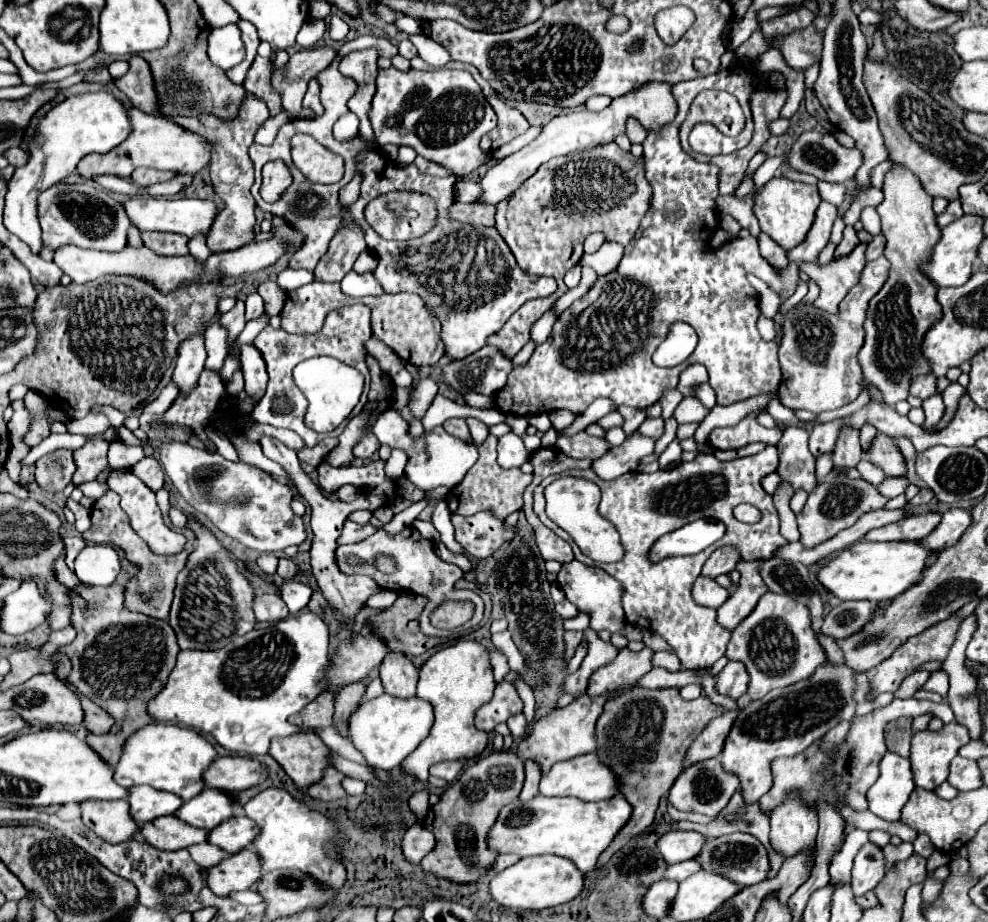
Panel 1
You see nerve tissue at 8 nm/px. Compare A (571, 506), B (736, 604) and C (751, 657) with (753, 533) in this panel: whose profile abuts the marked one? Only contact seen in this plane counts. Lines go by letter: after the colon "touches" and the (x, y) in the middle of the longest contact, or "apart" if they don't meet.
A: touches (597, 511)
B: touches (720, 623)
C: touches (727, 642)

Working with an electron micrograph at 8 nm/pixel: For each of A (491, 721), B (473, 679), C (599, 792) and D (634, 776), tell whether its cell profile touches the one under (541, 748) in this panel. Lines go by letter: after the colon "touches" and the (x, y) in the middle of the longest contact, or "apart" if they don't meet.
A: apart
B: apart
C: touches (568, 759)
D: touches (597, 720)

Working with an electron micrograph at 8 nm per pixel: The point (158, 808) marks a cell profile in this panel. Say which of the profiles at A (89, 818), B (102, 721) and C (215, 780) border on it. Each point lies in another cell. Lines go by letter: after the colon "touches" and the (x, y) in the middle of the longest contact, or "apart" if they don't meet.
A: touches (129, 813)
B: apart
C: apart

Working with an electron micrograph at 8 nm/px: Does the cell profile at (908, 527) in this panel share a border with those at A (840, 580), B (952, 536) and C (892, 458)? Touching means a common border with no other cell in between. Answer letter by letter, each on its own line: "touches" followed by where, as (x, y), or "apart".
A: touches (889, 541)
B: touches (933, 528)
C: apart

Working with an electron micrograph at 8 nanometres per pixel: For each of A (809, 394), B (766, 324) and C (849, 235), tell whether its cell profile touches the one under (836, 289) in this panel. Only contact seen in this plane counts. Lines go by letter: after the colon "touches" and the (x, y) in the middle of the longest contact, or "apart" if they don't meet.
A: touches (843, 296)
B: apart
C: touches (848, 253)

